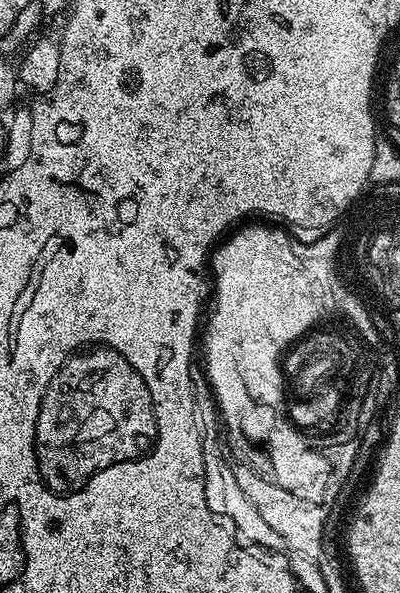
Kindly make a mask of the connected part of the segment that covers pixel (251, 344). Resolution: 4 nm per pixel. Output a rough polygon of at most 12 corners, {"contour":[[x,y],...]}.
{"contour":[[283,228],[209,260],[201,336],[217,408],[281,398],[275,359],[313,323]]}

